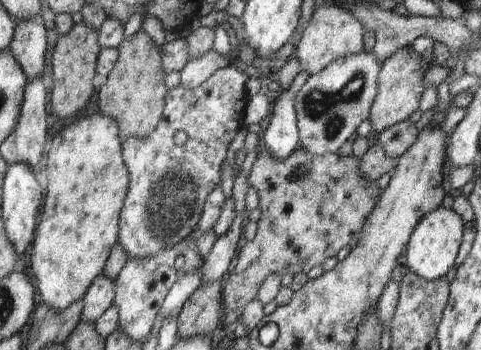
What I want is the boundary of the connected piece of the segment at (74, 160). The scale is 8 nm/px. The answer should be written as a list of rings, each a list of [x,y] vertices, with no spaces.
[[[98,112],[64,126],[51,141],[47,153],[47,194],[32,243],[31,267],[42,302],[54,310],[64,310],[85,296],[95,277],[103,273],[107,257],[118,243],[118,221],[129,189],[129,173],[121,159],[122,143],[117,133],[115,119]]]

